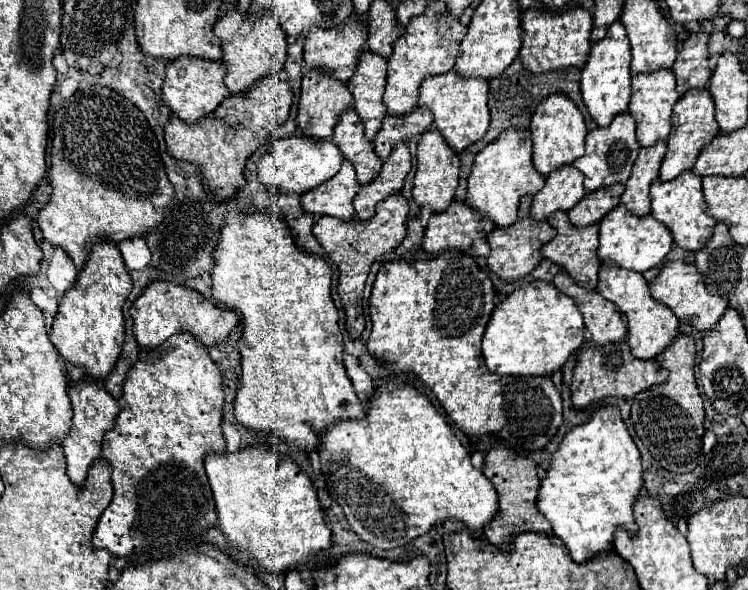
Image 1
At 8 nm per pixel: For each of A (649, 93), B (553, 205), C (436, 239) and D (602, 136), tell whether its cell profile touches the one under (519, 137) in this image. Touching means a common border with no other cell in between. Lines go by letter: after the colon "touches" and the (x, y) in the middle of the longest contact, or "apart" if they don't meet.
A: apart
B: touches (542, 187)
C: touches (479, 214)
D: apart

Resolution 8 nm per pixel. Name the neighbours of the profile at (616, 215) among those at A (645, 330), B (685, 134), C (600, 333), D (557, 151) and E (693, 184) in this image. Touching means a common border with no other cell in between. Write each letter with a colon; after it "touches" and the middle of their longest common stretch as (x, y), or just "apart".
A: touches (622, 268)
B: apart
C: apart
D: apart
E: touches (665, 227)

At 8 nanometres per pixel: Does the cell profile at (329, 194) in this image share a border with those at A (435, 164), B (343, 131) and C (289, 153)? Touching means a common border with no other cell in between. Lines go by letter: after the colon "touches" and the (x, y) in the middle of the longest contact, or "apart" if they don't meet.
A: apart
B: touches (354, 171)
C: touches (324, 181)

